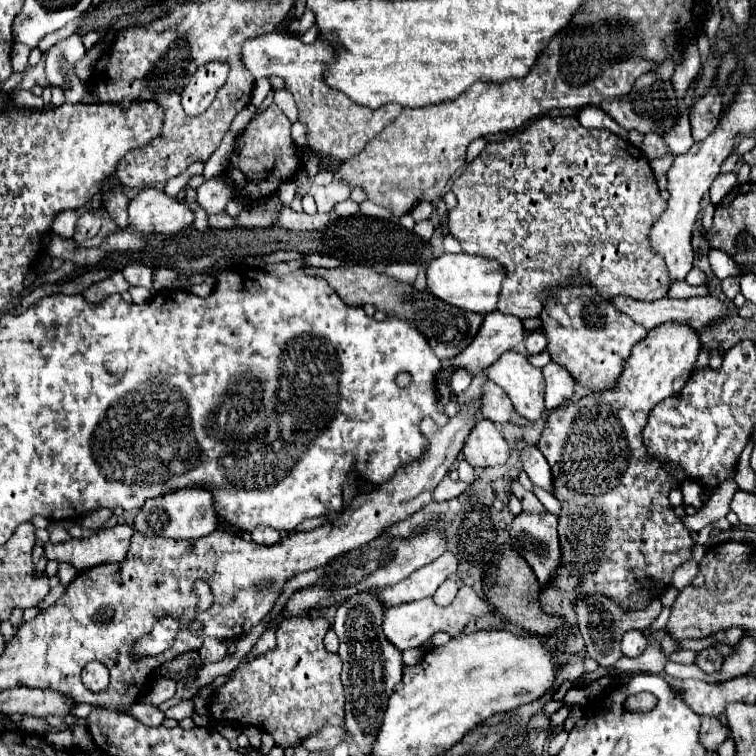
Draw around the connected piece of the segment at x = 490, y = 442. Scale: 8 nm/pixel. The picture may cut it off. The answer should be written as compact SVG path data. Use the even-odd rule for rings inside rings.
M478 420L470 430L470 436L464 444L464 458L474 468L498 466L508 460L508 446L502 438L502 432L492 420Z

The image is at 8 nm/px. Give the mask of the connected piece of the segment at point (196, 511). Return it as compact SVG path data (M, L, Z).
M186 488L176 490L152 500L146 500L138 516L134 518L134 530L146 536L162 536L174 540L188 540L188 538L202 538L208 536L218 528L218 518L214 512L212 494L204 488Z

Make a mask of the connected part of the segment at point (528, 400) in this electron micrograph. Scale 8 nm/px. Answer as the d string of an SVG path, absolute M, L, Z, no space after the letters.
M514 350L502 354L502 358L486 370L486 376L508 394L520 416L528 420L538 420L542 416L544 378L540 368L534 368L528 362L526 354Z

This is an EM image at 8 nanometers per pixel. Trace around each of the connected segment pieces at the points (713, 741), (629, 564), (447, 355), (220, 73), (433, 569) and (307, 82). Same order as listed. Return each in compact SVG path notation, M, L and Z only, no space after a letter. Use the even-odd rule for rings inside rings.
M702 716L700 742L706 750L716 752L718 746L728 738L728 728L716 716Z
M682 322L660 324L648 330L646 340L632 348L614 390L604 394L586 394L576 404L558 408L548 416L536 446L552 468L554 492L562 502L562 514L558 516L562 566L558 576L542 590L544 612L564 616L570 624L576 624L570 602L574 602L578 590L604 592L624 608L644 608L652 598L656 598L656 592L648 580L652 578L654 582L668 586L674 568L692 558L694 540L690 538L690 530L682 526L668 502L668 492L676 488L676 482L662 462L648 458L642 444L642 428L646 426L648 412L658 402L682 390L692 374L698 352L700 336L692 326Z
M344 264L338 268L300 268L306 276L318 276L324 278L332 290L340 294L340 298L350 304L350 306L362 306L362 304L372 304L376 310L384 312L386 316L394 316L398 320L408 322L416 330L424 334L424 338L430 342L430 348L440 360L450 360L454 354L460 354L470 346L474 340L474 334L478 332L484 316L474 314L456 306L450 306L446 302L440 302L440 298L434 298L430 290L418 290L412 284L394 280L386 274L376 272L370 266L360 266L360 264Z
M210 62L200 66L188 80L184 94L182 94L182 106L186 114L198 116L206 112L206 108L214 102L218 88L224 84L224 78L228 74L228 64L222 62Z
M444 552L436 562L430 562L404 578L394 586L386 586L378 590L378 596L386 606L398 606L412 600L422 600L432 596L438 586L458 570L458 558L452 552Z
M270 32L262 34L258 38L252 38L244 44L242 48L242 62L246 68L252 72L254 78L264 78L264 76L280 76L286 82L286 90L294 96L298 104L298 120L306 124L308 128L308 148L314 154L330 156L336 162L344 164L350 158L358 156L358 152L364 150L366 142L374 138L384 126L394 122L398 114L402 112L402 106L382 106L380 110L370 110L364 108L340 90L334 90L326 86L324 78L324 68L334 62L336 50L324 42L324 40L314 40L312 44L304 44L298 34L288 34L288 32Z

